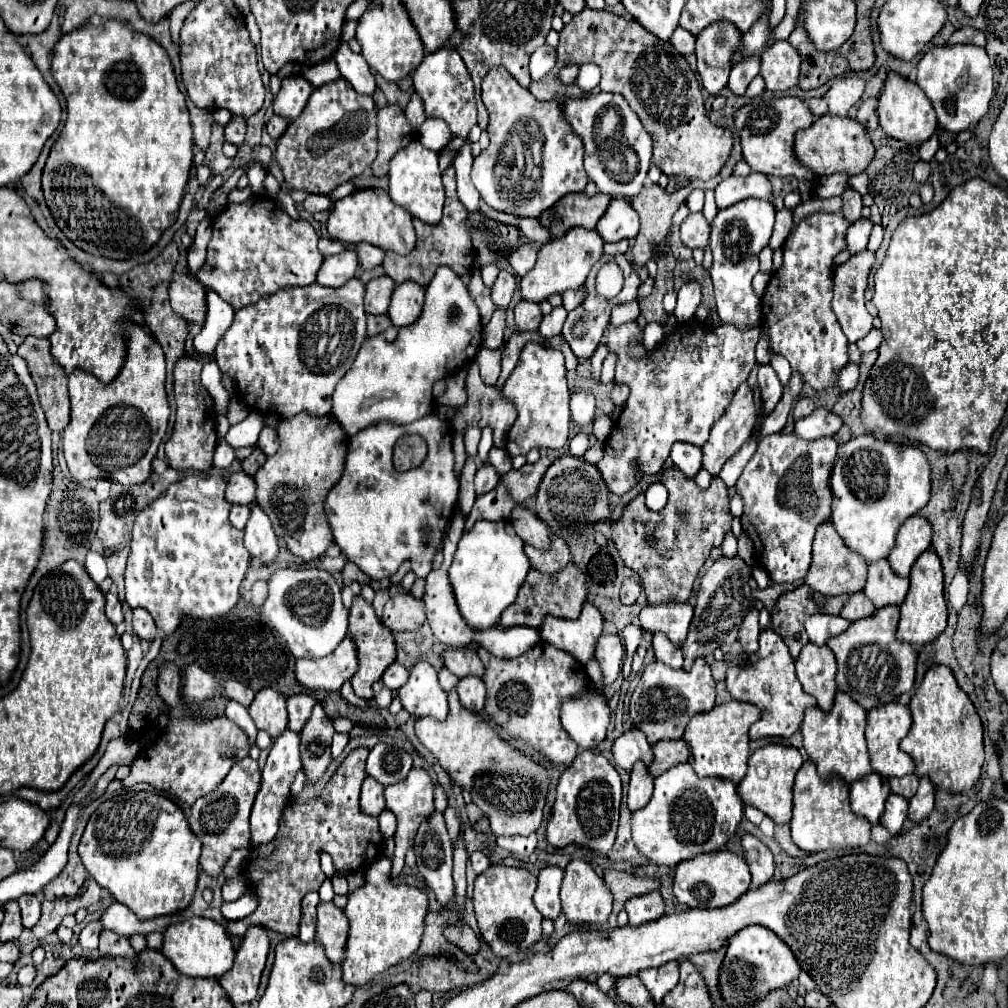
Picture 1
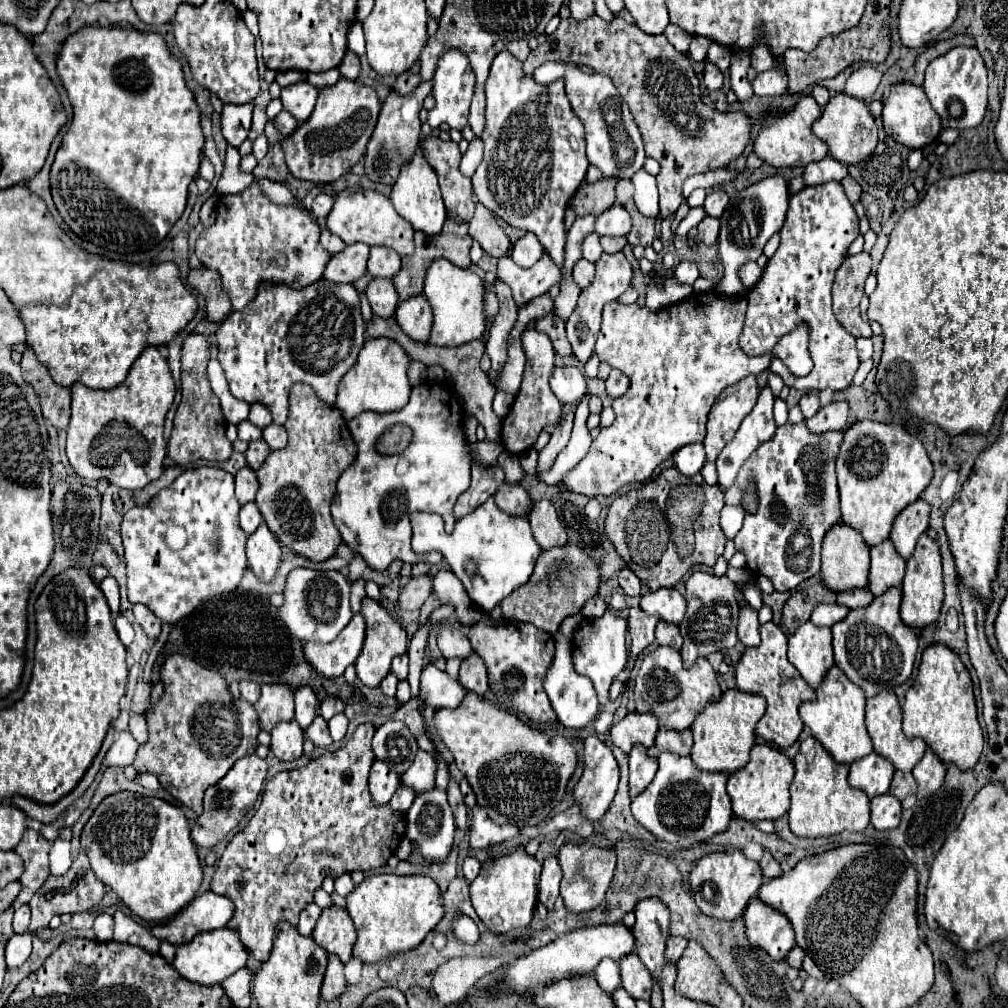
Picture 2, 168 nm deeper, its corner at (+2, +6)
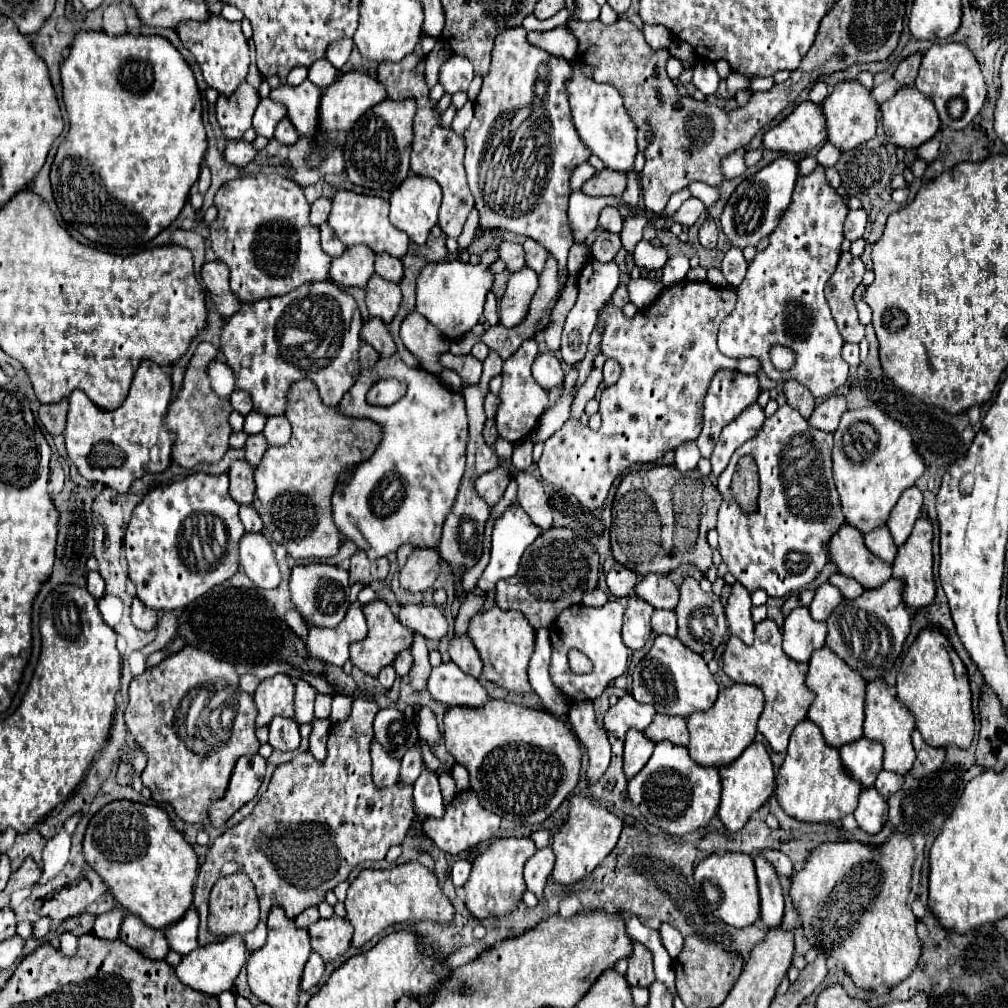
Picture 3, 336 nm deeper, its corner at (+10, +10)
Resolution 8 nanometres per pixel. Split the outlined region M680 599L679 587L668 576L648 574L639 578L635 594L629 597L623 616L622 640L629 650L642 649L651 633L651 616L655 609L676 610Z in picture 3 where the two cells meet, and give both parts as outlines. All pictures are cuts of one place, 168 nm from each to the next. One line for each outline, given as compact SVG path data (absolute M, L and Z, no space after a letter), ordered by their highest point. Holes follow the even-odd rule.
M655 574L641 576L635 594L655 609L676 610L680 599L679 587L671 579Z
M636 594L629 597L623 616L622 640L629 650L642 649L651 633L651 616L655 607Z

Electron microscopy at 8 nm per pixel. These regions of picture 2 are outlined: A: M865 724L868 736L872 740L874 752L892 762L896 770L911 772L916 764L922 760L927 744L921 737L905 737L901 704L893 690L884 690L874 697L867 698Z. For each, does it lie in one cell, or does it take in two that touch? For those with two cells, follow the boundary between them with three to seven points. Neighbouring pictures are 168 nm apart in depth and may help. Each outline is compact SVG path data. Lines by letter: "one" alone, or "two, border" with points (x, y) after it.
A: one

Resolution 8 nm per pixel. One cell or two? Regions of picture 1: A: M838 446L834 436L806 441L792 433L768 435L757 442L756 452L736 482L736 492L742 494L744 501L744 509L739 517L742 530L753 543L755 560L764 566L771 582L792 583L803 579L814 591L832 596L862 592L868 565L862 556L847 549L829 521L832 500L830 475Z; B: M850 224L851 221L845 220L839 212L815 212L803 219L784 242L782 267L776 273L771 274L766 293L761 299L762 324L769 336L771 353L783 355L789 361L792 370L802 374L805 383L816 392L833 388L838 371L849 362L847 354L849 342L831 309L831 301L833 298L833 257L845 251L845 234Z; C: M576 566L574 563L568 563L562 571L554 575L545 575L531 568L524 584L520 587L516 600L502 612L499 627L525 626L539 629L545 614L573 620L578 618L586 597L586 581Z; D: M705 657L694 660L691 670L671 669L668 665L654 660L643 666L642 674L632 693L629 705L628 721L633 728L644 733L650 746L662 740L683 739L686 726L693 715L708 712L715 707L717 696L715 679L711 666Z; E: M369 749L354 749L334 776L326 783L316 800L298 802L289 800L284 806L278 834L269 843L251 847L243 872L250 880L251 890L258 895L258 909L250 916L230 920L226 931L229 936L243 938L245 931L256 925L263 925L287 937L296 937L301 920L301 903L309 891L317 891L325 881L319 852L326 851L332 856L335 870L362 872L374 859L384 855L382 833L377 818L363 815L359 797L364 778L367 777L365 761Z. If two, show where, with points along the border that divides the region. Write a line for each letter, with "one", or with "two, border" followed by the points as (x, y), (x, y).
A: two, border (828, 520), (823, 520), (815, 529), (812, 537), (810, 561), (803, 578)
B: one
C: one
D: one
E: one

